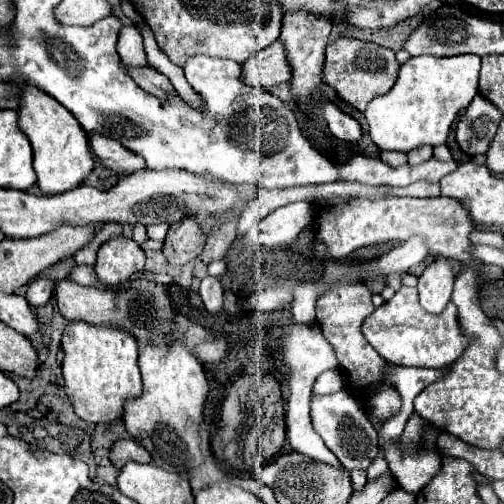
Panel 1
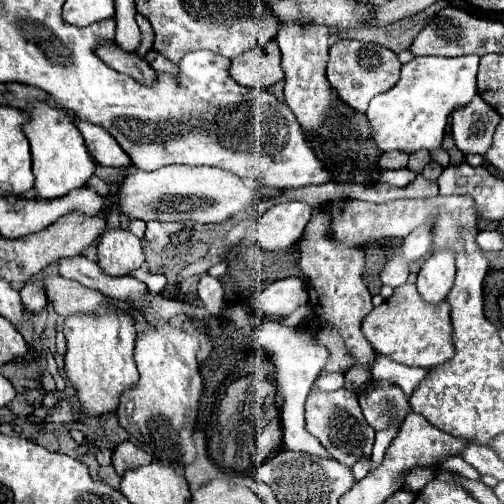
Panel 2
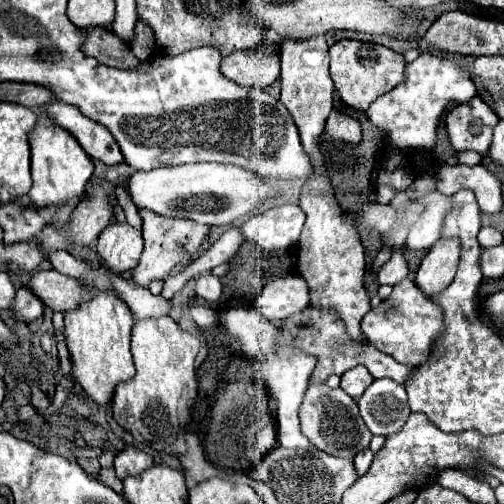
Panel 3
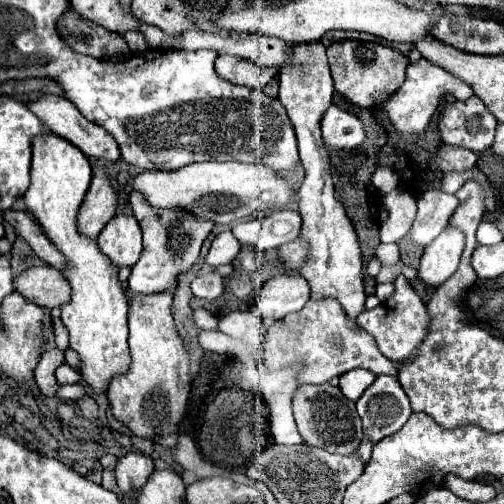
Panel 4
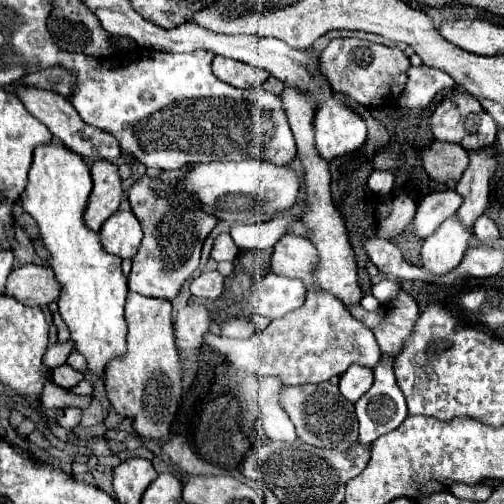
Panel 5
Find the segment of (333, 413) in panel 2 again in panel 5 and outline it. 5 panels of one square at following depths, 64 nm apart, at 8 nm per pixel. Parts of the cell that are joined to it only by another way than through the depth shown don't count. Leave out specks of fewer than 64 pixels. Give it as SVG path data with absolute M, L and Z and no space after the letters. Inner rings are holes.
M330 382L306 384L306 386L286 386L280 392L280 404L288 412L292 424L296 426L296 434L302 442L318 446L318 448L336 448L346 450L350 444L358 440L358 420L354 414L354 404L348 402L338 386Z

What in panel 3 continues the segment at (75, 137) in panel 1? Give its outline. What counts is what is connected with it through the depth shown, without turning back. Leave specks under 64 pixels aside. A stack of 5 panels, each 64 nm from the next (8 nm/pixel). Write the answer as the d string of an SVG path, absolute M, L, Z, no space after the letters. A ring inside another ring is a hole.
M40 114L38 126L28 134L30 150L32 150L32 188L28 192L30 204L36 208L56 208L52 220L48 222L56 230L62 230L68 226L70 216L80 202L80 196L86 190L86 184L92 178L94 166L88 154L80 148L80 144L68 136L62 128L56 128L48 118Z

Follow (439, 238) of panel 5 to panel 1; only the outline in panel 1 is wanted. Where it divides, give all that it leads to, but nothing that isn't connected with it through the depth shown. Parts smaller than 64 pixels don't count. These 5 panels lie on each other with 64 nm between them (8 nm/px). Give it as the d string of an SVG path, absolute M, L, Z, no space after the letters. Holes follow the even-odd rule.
M436 258L432 264L426 266L422 276L418 278L418 292L420 304L424 310L438 314L450 302L452 294L452 268L448 268L448 258Z

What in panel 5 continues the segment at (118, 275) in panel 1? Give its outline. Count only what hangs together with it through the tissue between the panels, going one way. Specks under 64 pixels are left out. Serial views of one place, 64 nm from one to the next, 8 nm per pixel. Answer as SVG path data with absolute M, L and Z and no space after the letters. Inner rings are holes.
M130 210L114 212L100 228L100 242L106 252L120 258L134 258L142 240L142 228Z

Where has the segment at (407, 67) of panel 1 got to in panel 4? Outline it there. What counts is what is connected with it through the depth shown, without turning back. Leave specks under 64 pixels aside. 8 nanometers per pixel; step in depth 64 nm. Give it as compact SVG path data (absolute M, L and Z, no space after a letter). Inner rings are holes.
M422 58L416 64L410 64L406 68L406 80L404 80L404 84L398 88L396 94L392 94L382 104L382 110L388 114L388 118L392 120L394 128L398 130L398 134L404 136L406 140L412 140L414 136L418 136L418 134L424 132L424 128L428 126L432 114L436 112L442 96L446 96L446 94L454 96L456 100L466 100L468 96L472 96L472 88L466 82L458 80L456 76L452 76L450 72L446 72L446 70L442 70L442 68L438 68L432 62L428 62L428 60Z

